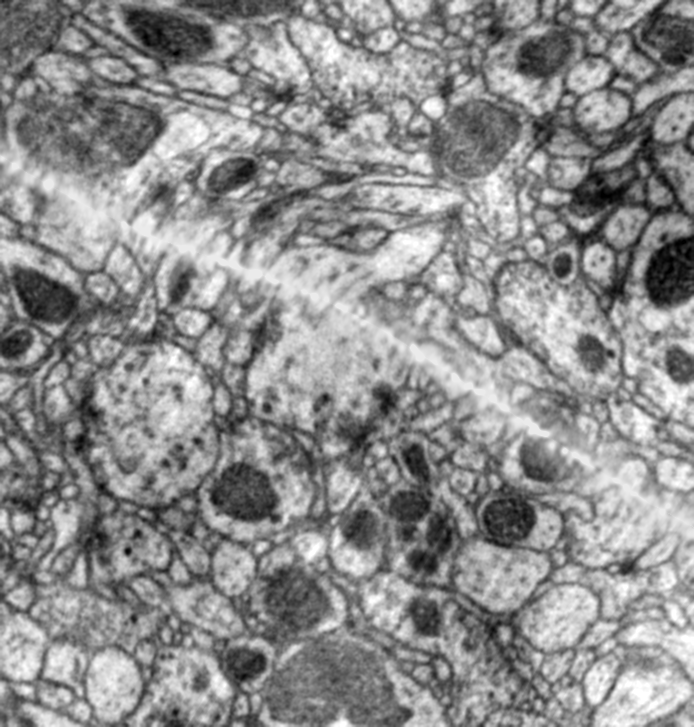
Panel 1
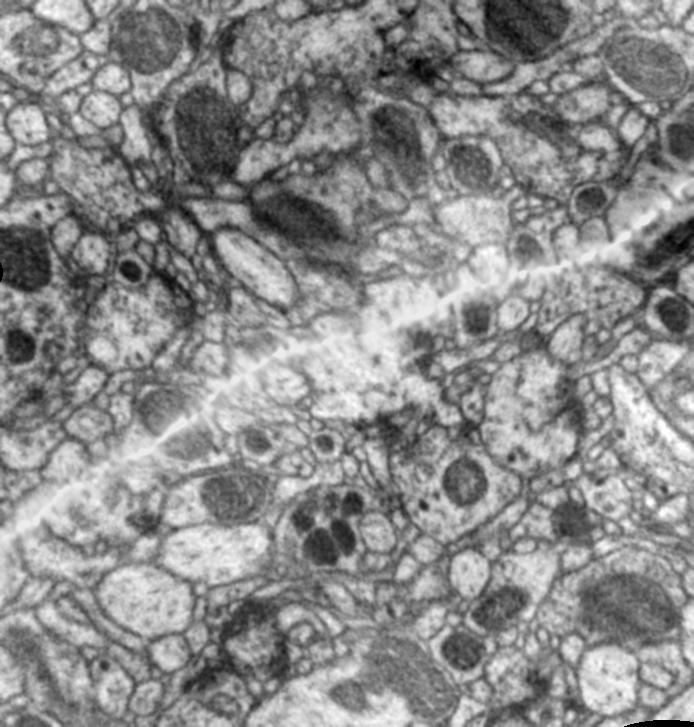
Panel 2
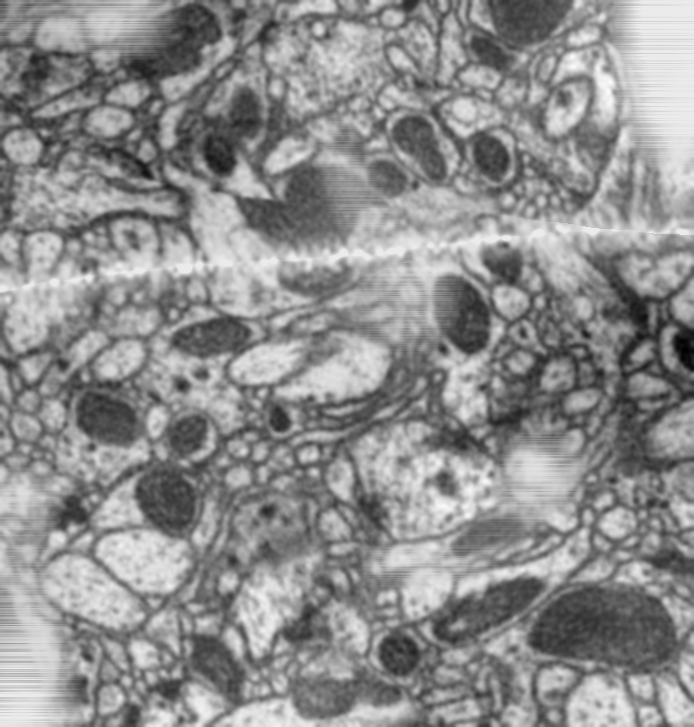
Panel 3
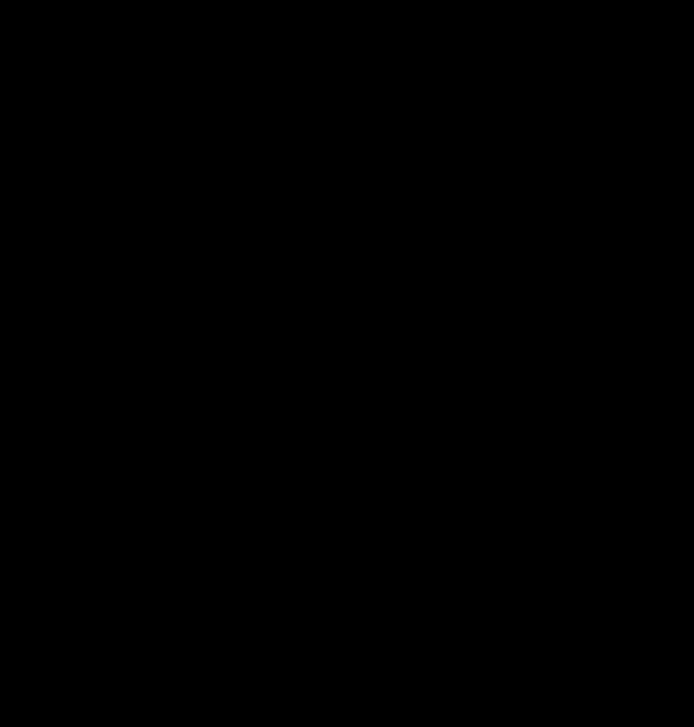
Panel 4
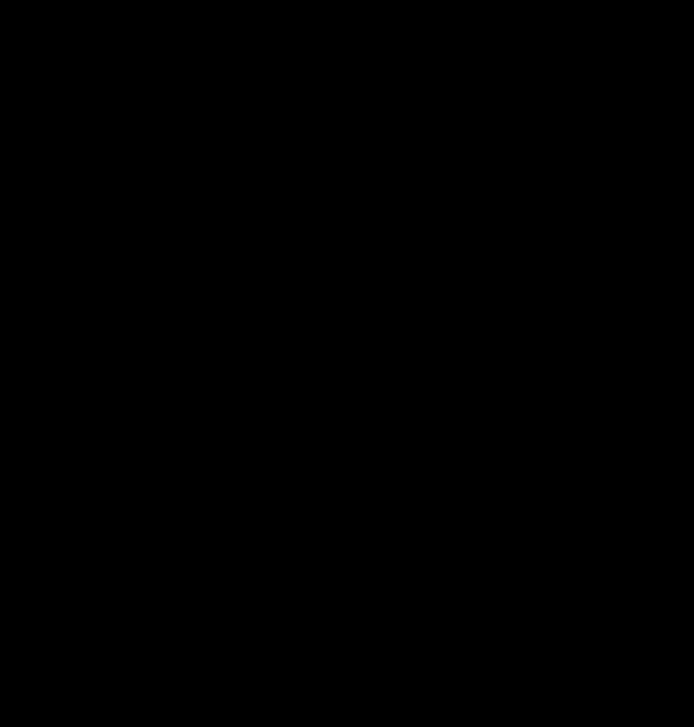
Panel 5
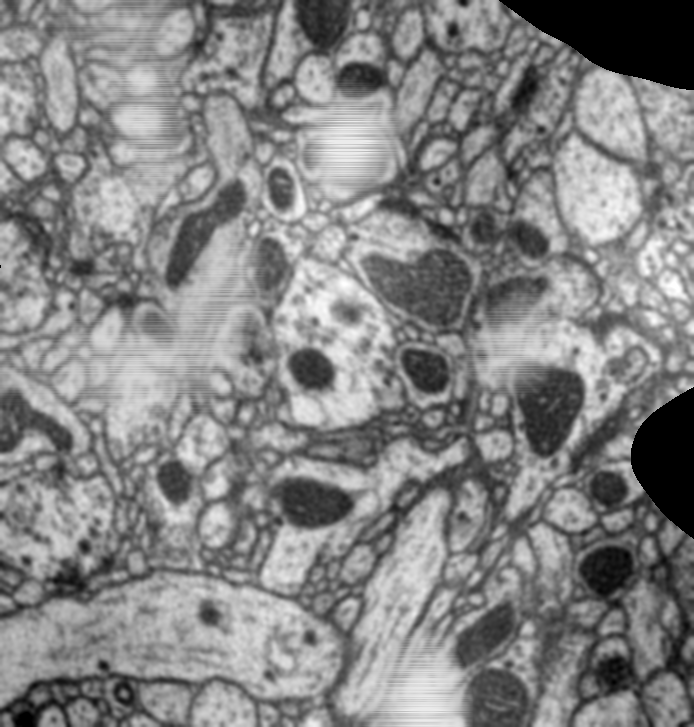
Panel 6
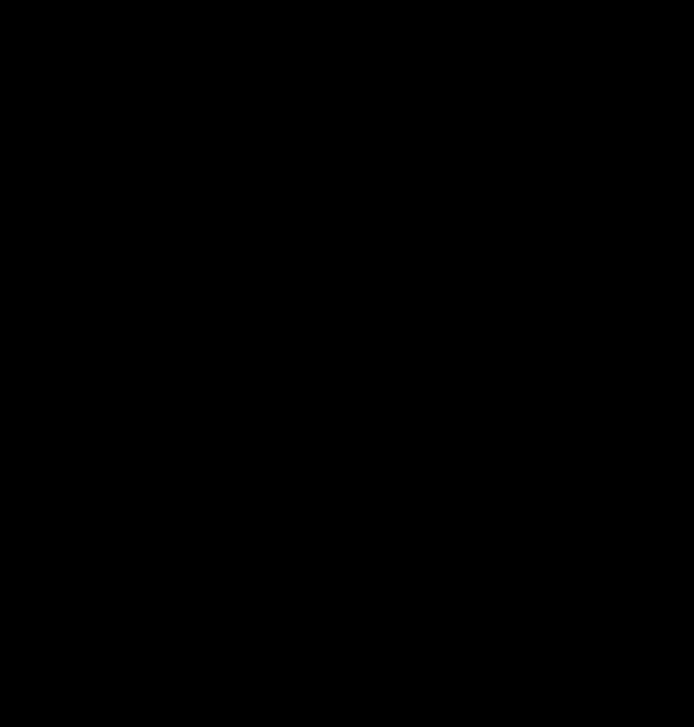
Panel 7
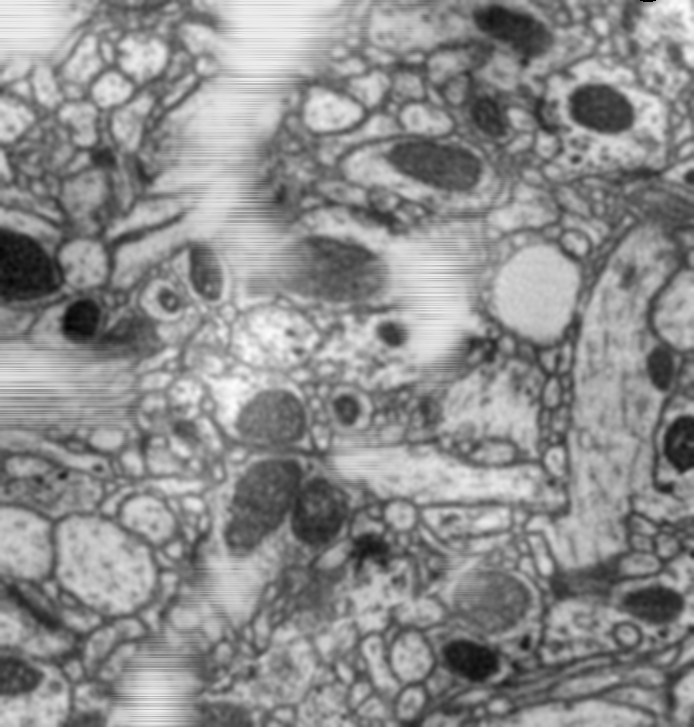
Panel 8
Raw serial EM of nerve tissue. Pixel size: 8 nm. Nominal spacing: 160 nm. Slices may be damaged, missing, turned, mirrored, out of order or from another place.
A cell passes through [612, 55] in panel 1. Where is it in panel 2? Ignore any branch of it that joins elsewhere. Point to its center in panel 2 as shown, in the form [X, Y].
[81, 71]

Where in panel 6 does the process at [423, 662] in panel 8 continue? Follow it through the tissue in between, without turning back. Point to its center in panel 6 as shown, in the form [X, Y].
[565, 507]

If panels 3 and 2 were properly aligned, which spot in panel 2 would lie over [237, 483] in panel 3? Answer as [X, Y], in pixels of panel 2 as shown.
[298, 487]

